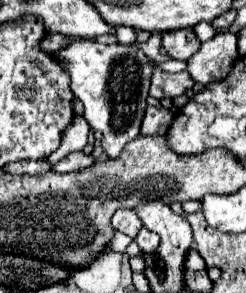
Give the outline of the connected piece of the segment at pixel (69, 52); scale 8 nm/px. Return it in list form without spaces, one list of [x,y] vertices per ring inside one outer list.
[[[68,36],[70,44],[60,48],[54,58],[56,62],[70,74],[72,82],[72,94],[84,104],[84,118],[90,124],[94,132],[102,134],[102,148],[110,156],[110,152],[122,152],[122,148],[140,136],[140,124],[146,110],[146,98],[148,98],[148,86],[152,76],[152,64],[148,62],[148,56],[140,50],[138,44],[124,46],[124,44],[100,44],[94,42],[94,38],[82,38],[82,36]]]

